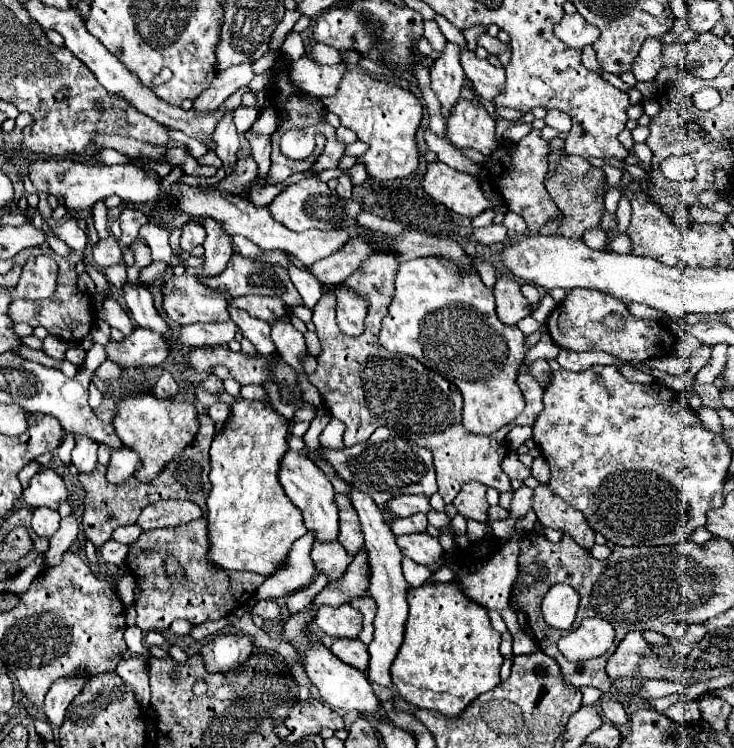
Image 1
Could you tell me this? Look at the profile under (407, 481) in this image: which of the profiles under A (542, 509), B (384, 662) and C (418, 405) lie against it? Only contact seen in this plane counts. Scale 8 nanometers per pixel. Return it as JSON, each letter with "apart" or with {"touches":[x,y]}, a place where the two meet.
{"A":"apart","B":{"touches":[367,495]},"C":{"touches":[410,440]}}

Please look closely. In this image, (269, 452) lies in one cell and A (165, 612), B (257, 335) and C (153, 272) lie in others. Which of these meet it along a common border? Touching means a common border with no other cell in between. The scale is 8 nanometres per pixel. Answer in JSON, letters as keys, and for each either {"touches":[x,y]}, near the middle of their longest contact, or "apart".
{"A":{"touches":[221,568]},"B":"apart","C":"apart"}

